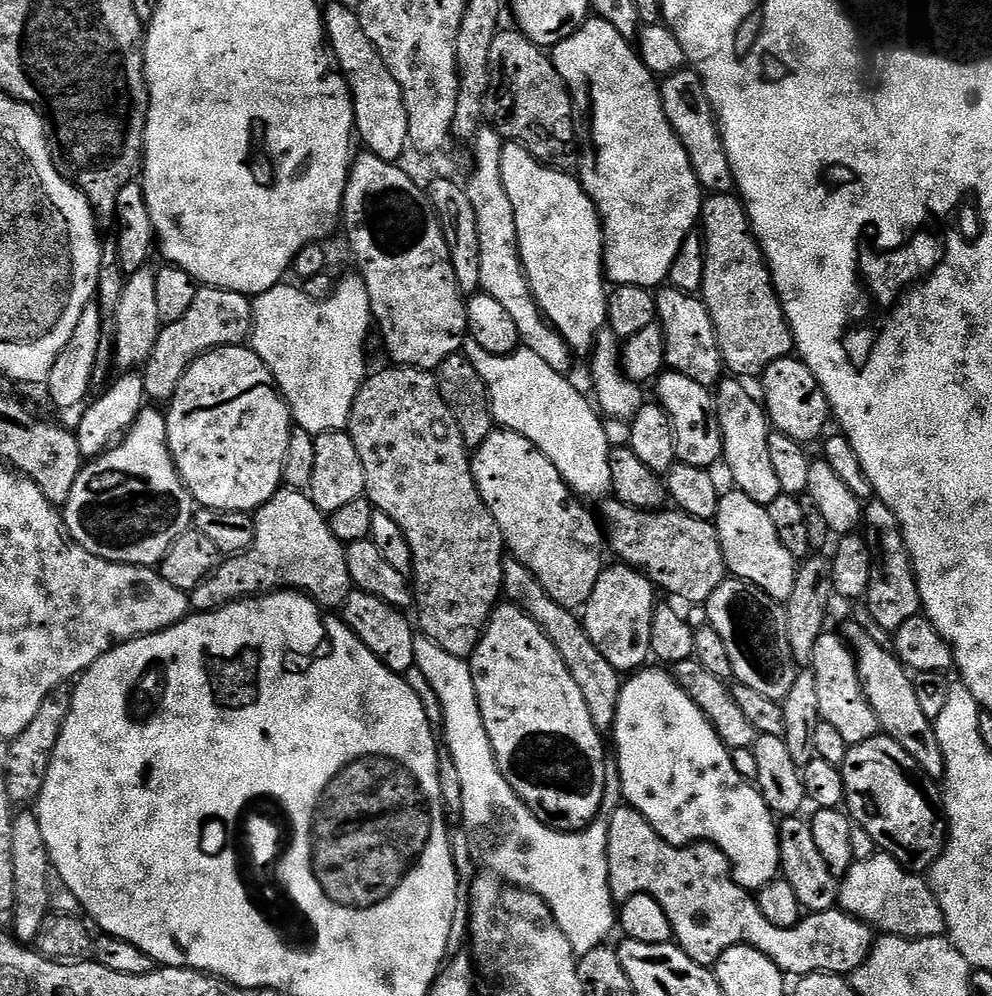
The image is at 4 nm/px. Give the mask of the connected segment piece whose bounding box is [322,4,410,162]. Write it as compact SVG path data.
M332 4L323 9L322 15L327 47L352 92L352 109L356 119L354 132L359 143L361 140L363 147L378 158L399 161L399 156L409 151L410 141L408 115L398 82L394 82L390 70L386 70L386 62L382 62L370 38L366 38L366 30L362 30L360 17L353 9L351 12L344 4Z

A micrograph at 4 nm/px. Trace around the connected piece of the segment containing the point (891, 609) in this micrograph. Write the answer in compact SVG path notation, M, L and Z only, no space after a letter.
M872 502L867 505L866 516L872 519L872 536L876 539L877 548L866 593L868 612L882 631L895 634L902 622L910 622L910 618L921 615L916 575L912 573L912 562L908 558L908 551L904 549L904 539L900 536L900 526L893 512L888 511L888 507L882 503Z

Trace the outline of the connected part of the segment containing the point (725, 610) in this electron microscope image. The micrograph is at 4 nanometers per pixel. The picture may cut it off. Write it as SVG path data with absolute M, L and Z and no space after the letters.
M735 578L725 579L710 594L706 605L706 623L722 637L735 683L758 690L765 698L783 702L794 686L798 661L792 655L790 638L786 638L784 604L771 600L760 588Z

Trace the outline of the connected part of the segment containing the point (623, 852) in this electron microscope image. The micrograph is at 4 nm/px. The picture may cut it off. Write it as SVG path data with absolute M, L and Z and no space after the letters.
M621 806L609 820L608 841L606 842L606 862L608 863L608 890L613 901L623 902L632 896L649 896L666 910L675 943L694 962L705 966L715 965L723 952L739 944L748 944L754 950L766 954L770 962L780 967L781 972L792 978L809 976L815 972L828 972L832 976L851 977L853 972L866 962L872 952L874 929L858 918L849 916L837 906L825 912L810 912L789 928L773 926L762 910L758 910L753 893L738 886L730 875L728 860L712 844L697 842L687 846L668 844L638 814L638 810Z

